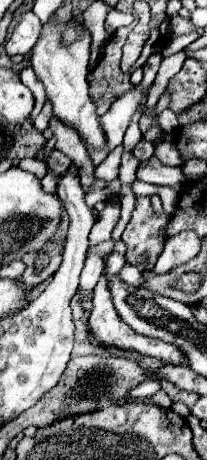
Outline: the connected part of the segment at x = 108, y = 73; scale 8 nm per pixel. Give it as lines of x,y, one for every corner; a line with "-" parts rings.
116,32
114,36
110,36
110,40
106,42
106,48
104,48
106,54
104,54
102,62
96,64
96,68
88,74
90,98
92,98
92,102
96,100
98,114
106,112
116,98
120,98
124,92
128,92
132,88
130,76
120,70
118,52
122,48
122,42
124,42
124,34
120,36
120,32

